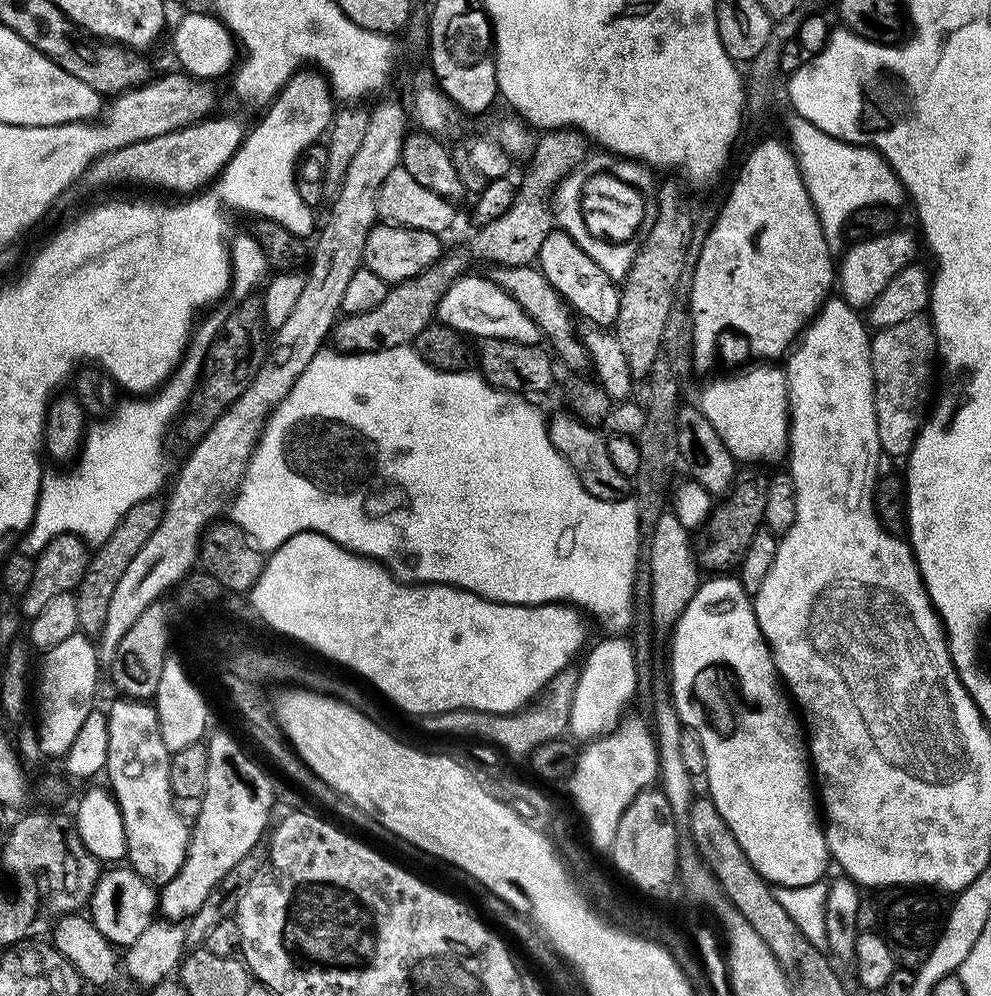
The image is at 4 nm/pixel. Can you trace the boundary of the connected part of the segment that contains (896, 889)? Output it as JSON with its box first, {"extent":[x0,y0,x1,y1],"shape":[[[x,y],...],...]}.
{"extent":[878,884,946,970],"shape":[[[918,884],[892,886],[881,896],[884,897],[878,900],[878,908],[882,913],[884,941],[890,946],[899,967],[915,970],[926,962],[927,956],[934,950],[943,932],[946,915],[946,900],[943,900],[945,897],[931,887]]]}

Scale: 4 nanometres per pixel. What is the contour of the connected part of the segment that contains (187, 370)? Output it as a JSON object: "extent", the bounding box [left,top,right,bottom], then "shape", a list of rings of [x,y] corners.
{"extent":[22,316,221,554],"shape":[[[212,316],[209,320],[201,319],[199,321],[198,327],[193,331],[190,337],[190,343],[185,351],[183,360],[180,361],[175,372],[172,373],[171,376],[168,377],[167,380],[164,381],[162,387],[151,393],[147,398],[124,398],[128,400],[121,399],[119,403],[115,405],[107,413],[103,418],[97,419],[95,421],[96,424],[87,429],[86,435],[83,438],[83,445],[79,451],[78,459],[75,461],[74,467],[76,469],[73,470],[69,476],[59,476],[58,473],[52,472],[43,477],[40,481],[40,497],[38,498],[38,502],[36,503],[36,515],[32,518],[32,524],[28,528],[28,531],[23,533],[22,541],[24,540],[24,544],[22,544],[23,551],[29,554],[39,554],[46,545],[52,540],[52,538],[56,535],[62,535],[64,533],[68,533],[70,535],[76,535],[84,541],[84,543],[88,546],[99,546],[106,542],[106,538],[110,538],[110,534],[114,534],[114,530],[118,526],[118,522],[121,518],[126,514],[126,510],[130,510],[130,506],[134,506],[138,502],[142,502],[143,500],[151,500],[153,497],[157,495],[156,492],[160,487],[164,484],[164,435],[168,432],[168,427],[172,424],[172,419],[179,417],[181,415],[182,409],[180,407],[183,406],[184,403],[189,403],[190,397],[188,395],[194,392],[194,389],[197,387],[198,381],[202,376],[202,365],[205,363],[204,355],[207,354],[208,348],[211,346],[212,341],[215,339],[217,332],[219,332],[221,328],[221,317]]]}

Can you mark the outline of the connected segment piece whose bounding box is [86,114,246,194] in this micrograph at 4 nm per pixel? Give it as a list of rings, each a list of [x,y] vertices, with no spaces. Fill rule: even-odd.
[[[209,115],[205,119],[197,120],[194,124],[167,132],[158,138],[144,140],[141,144],[131,144],[125,148],[108,152],[99,160],[92,161],[86,172],[86,179],[88,178],[92,184],[140,183],[145,184],[148,188],[165,188],[168,192],[180,192],[176,194],[190,194],[195,190],[203,189],[228,165],[230,158],[240,149],[240,144],[246,135],[246,128],[243,128],[234,117],[216,115]]]

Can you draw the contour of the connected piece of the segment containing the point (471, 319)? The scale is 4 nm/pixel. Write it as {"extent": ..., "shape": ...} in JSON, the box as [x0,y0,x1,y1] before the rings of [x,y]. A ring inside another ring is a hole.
{"extent":[435,275,541,344],"shape":[[[461,275],[460,279],[455,280],[438,302],[435,319],[439,323],[448,324],[455,332],[468,338],[502,338],[523,344],[535,344],[541,339],[539,326],[505,288],[494,283],[487,275],[468,275]]]}

